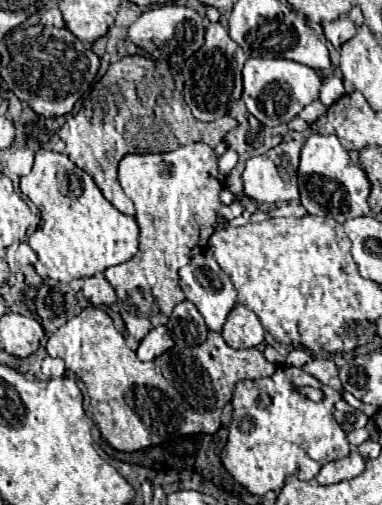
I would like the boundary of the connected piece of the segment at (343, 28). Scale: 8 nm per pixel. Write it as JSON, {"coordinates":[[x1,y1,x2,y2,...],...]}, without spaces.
{"coordinates":[[340,16,338,20,324,22,322,26,324,26,326,38,332,42,332,46,336,50,340,50,340,46,356,34,356,26,354,26,354,22,348,16]]}

